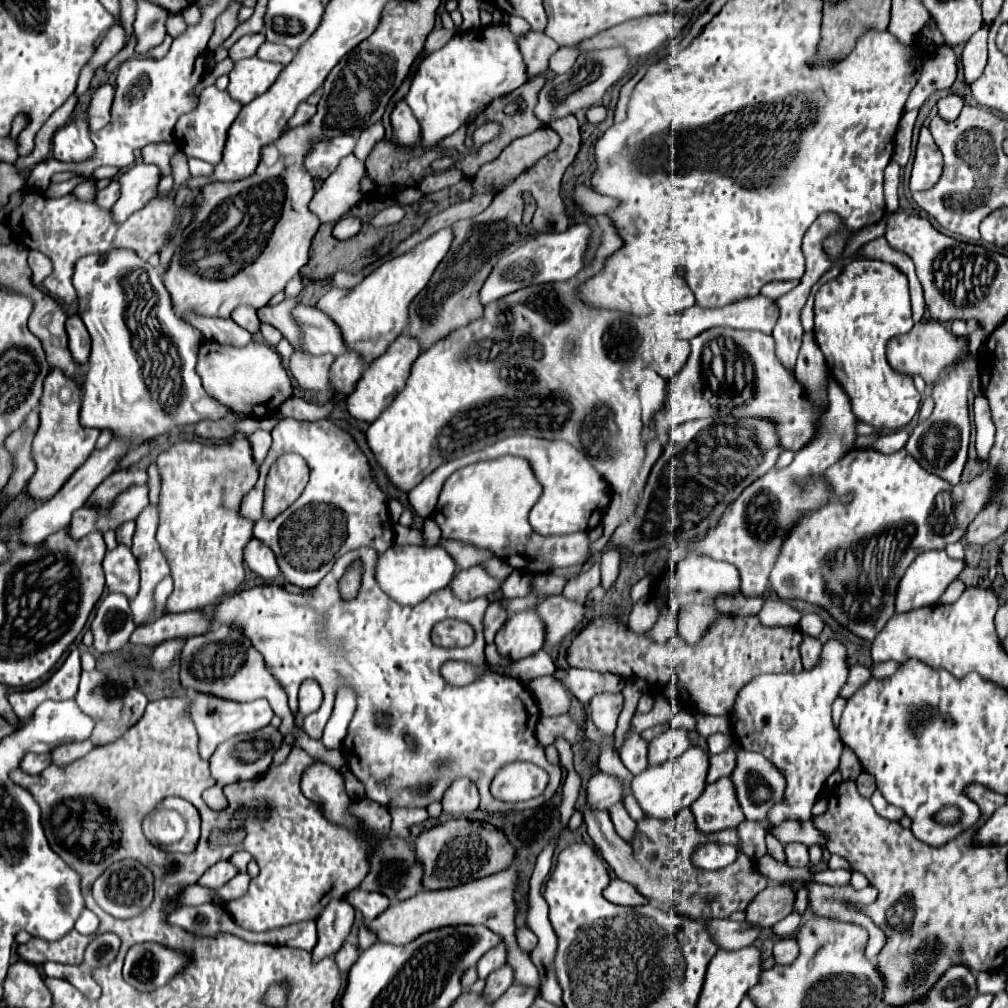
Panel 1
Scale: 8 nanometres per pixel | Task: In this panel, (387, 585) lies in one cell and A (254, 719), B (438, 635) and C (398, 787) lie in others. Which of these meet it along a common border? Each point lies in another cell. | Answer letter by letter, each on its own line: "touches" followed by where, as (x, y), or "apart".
A: apart
B: apart
C: touches (390, 597)

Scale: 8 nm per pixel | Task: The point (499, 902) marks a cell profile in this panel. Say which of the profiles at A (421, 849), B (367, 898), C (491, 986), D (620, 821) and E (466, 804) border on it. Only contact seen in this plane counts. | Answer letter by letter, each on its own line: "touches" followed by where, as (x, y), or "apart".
A: touches (467, 883)
B: touches (379, 914)
C: touches (511, 971)
D: apart
E: apart

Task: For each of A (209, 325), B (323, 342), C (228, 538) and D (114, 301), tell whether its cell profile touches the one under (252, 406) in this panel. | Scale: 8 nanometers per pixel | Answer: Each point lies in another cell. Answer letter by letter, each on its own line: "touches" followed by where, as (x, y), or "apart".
A: touches (229, 344)
B: apart
C: touches (213, 442)
D: touches (207, 392)

